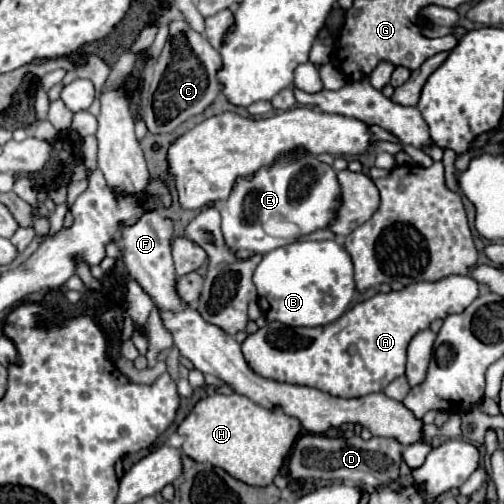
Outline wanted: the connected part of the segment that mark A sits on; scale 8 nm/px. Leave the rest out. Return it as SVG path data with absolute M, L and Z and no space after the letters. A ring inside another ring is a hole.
M445 277L445 281L435 283L413 283L401 291L391 293L377 293L367 301L361 301L353 305L349 311L345 311L335 323L329 323L327 327L283 327L281 323L273 321L265 327L257 329L257 333L247 335L247 339L241 343L243 357L251 371L265 379L273 379L279 383L293 383L293 385L307 385L315 387L319 391L331 393L335 397L363 397L369 393L383 391L393 379L401 377L405 373L405 353L411 337L423 329L429 327L435 319L445 319L449 313L461 313L461 309L469 307L473 299L479 295L479 285L469 277ZM357 345L359 353L349 355L347 347Z

